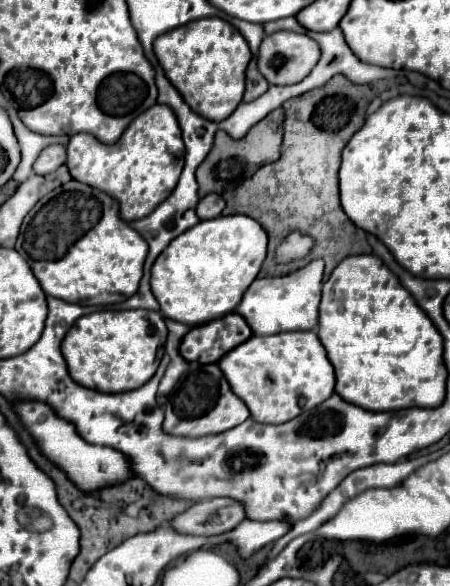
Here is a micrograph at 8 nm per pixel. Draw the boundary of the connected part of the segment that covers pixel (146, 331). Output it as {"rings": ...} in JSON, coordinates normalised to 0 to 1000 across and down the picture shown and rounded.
{"rings":[[[233,527],[171,544],[136,585],[136,602],[149,616],[153,640],[176,657],[229,671],[269,671],[313,660],[344,640],[367,602],[367,578],[371,558],[353,531]]]}

